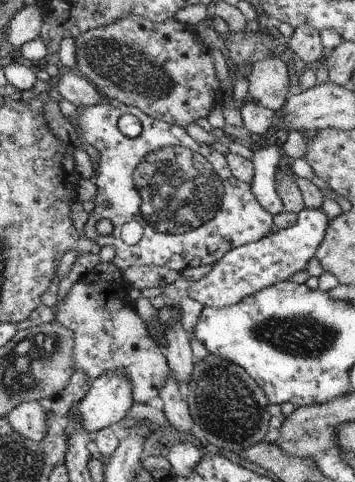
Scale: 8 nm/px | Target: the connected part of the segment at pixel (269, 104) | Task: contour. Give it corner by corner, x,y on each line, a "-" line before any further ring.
272,52
254,62
250,76
246,79
248,96
252,102
272,110
279,110
288,94
288,72
286,65

